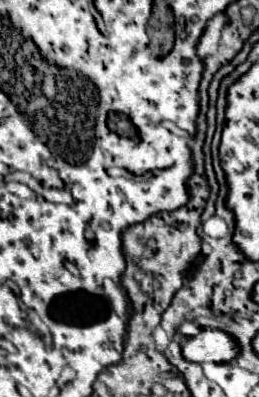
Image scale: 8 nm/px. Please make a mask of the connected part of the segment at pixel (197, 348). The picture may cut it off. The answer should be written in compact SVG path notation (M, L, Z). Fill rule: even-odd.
M202 329L198 335L184 339L180 349L182 357L192 363L228 363L238 355L234 339L218 329Z

